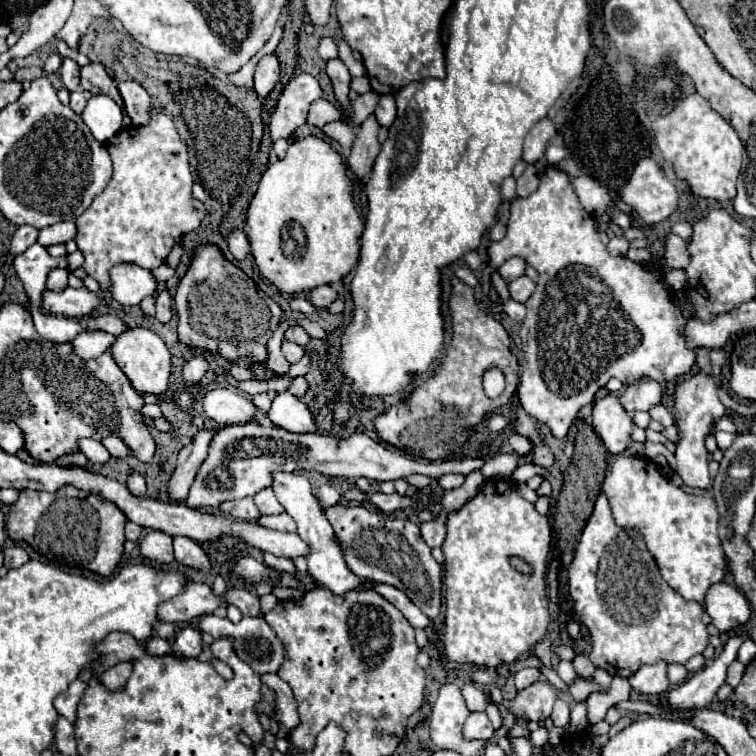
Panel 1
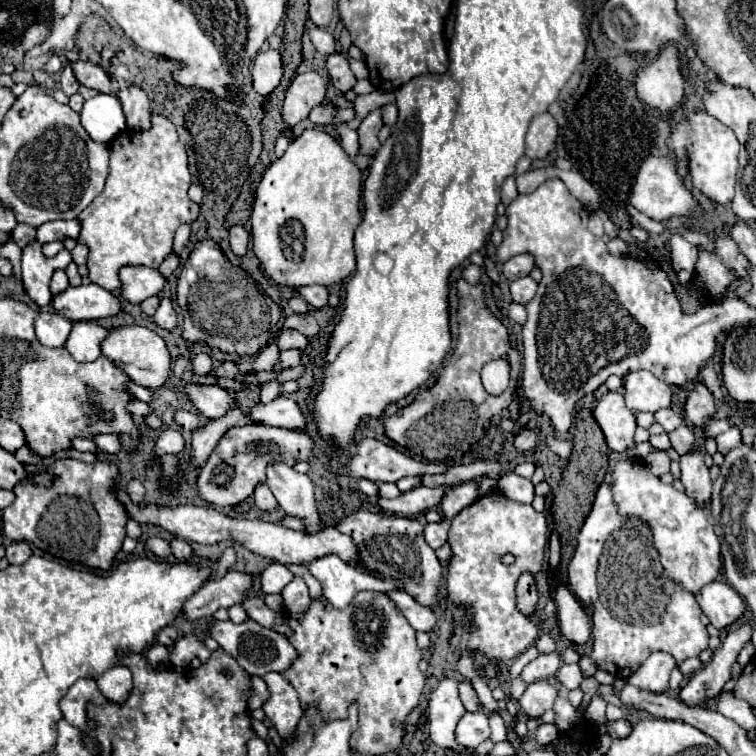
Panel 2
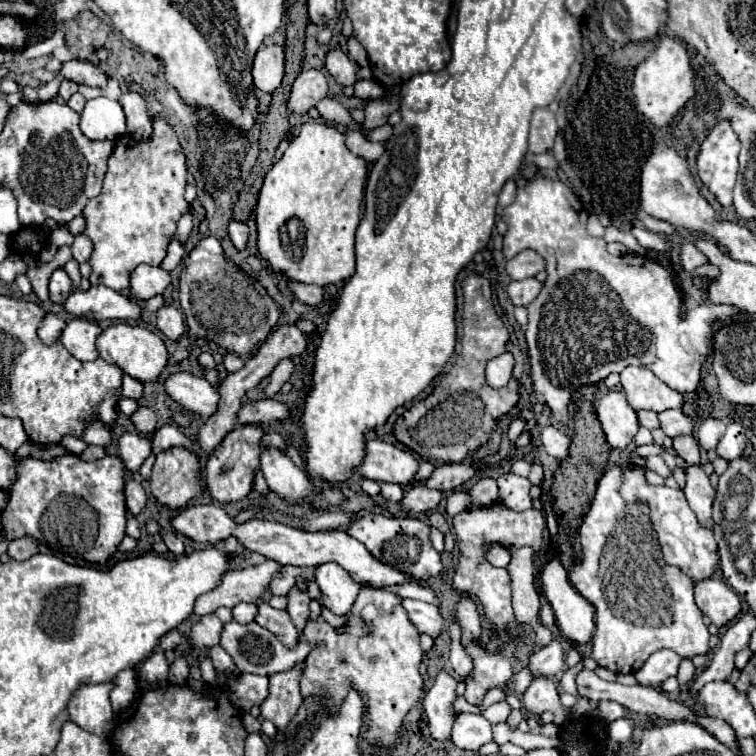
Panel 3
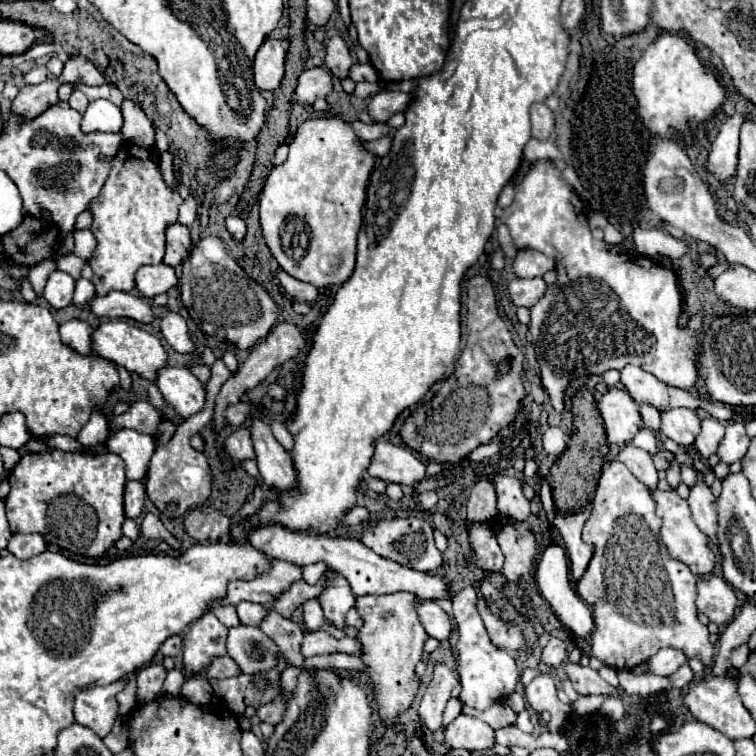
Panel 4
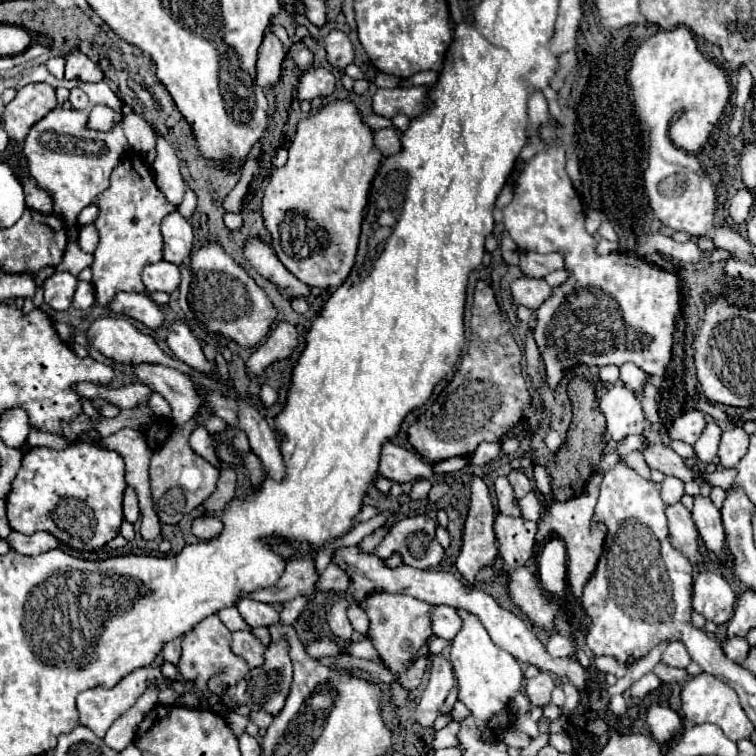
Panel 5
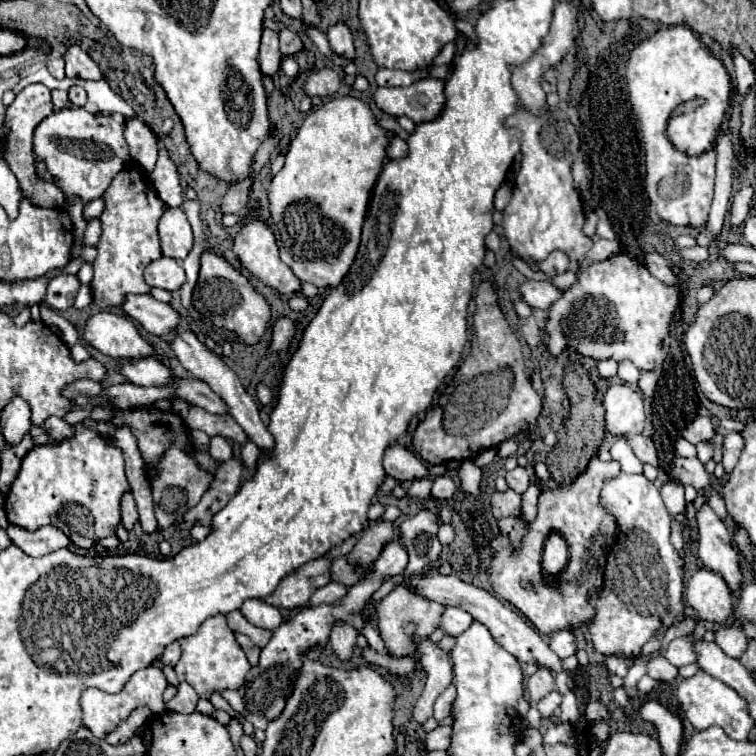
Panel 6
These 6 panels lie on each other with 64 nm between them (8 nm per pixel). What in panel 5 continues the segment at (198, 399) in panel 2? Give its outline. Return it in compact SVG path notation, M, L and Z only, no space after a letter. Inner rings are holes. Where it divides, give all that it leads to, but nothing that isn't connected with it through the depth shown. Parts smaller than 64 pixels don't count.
M144 362L134 366L134 376L168 400L174 424L188 422L202 404L198 400L196 384L184 372Z

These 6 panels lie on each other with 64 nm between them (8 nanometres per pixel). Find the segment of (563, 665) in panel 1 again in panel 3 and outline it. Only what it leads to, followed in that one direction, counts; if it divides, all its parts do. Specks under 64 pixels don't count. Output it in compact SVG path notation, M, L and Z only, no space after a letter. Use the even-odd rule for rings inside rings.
M576 664L574 668L568 668L562 678L560 678L560 686L562 690L566 690L568 694L574 694L576 696L576 684L574 684L574 672L578 672L578 668L582 668L582 664Z

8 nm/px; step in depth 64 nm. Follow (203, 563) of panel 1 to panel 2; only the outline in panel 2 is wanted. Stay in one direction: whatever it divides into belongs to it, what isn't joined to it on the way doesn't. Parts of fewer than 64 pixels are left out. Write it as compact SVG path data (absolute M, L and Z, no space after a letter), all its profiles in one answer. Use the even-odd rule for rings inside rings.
M172 538L172 540L170 540L170 548L172 548L172 554L176 556L178 562L190 560L190 556L192 556L192 550L190 550L188 542L182 540L182 538Z

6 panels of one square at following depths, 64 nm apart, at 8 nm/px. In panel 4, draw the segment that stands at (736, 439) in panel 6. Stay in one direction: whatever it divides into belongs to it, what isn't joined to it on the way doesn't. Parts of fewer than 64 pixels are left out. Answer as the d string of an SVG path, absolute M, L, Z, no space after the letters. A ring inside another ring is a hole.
M732 422L726 426L726 434L718 446L718 456L724 464L734 464L738 460L742 460L742 456L746 454L750 446L750 438L746 436L744 424L740 422Z

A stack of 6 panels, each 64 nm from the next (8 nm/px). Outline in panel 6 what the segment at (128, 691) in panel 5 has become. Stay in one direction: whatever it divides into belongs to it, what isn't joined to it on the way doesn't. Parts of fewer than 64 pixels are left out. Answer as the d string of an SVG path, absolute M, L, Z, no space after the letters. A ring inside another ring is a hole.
M148 666L148 668L134 672L134 676L126 682L122 692L118 692L118 694L106 694L98 688L88 688L82 694L82 726L86 726L96 738L106 738L106 734L116 730L116 726L122 720L126 720L132 710L136 710L140 706L148 706L154 714L162 714L164 712L162 694L164 694L166 686L168 684L166 684L166 678L162 674L162 668Z

